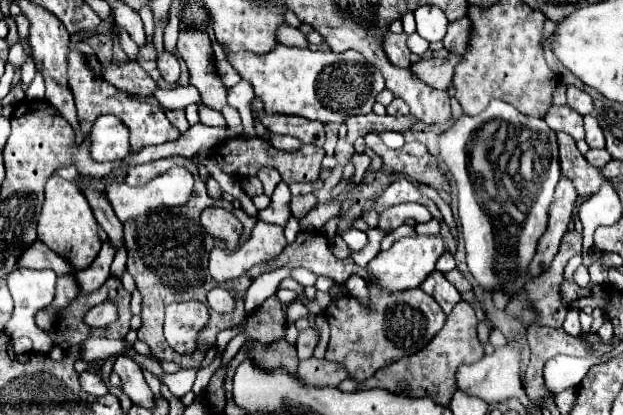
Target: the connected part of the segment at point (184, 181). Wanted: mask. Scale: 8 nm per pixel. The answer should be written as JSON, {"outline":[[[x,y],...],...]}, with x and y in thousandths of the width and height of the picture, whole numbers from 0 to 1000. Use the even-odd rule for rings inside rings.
{"outline":[[[279,402],[279,407],[273,407],[270,417],[244,431],[244,436],[241,436],[238,446],[231,446],[231,451],[209,451],[209,446],[202,446],[202,441],[170,446],[167,470],[173,475],[173,484],[177,484],[186,523],[189,523],[196,537],[202,537],[205,528],[215,528],[218,518],[228,518],[228,513],[234,513],[238,504],[247,504],[247,499],[254,499],[254,494],[260,494],[260,489],[263,489],[263,494],[273,494],[273,499],[279,499],[279,494],[295,494],[295,489],[302,484],[305,465],[308,465],[308,446],[311,446],[308,422],[305,422],[295,402]]]}

